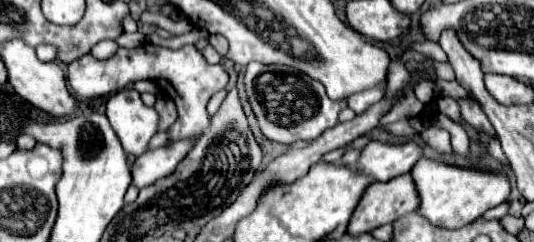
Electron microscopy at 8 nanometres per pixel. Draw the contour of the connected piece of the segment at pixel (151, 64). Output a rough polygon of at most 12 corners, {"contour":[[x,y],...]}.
{"contour":[[145,41],[69,63],[81,99],[153,81],[175,101],[169,141],[209,127],[207,101],[229,81],[195,45]]}

